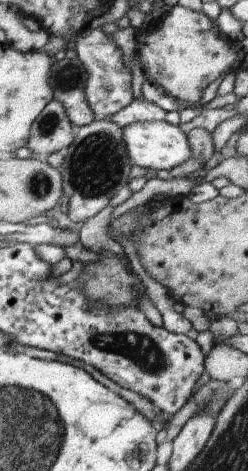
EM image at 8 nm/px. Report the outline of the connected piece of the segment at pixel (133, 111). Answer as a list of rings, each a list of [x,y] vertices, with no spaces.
[[[134,98],[125,108],[111,116],[104,116],[103,121],[111,122],[119,127],[124,127],[133,122],[163,121],[167,111],[142,98]]]

